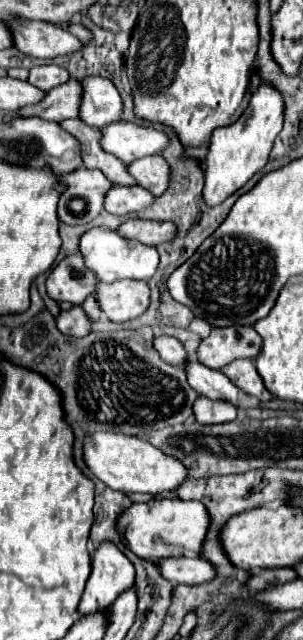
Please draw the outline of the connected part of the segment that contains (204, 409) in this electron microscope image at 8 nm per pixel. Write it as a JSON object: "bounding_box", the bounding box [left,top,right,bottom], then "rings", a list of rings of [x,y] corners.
{"bounding_box":[193,396,237,426],"rings":[[[201,396],[193,404],[193,416],[203,426],[225,424],[237,418],[237,408],[233,408],[233,404],[225,404],[223,400],[209,400]]]}

